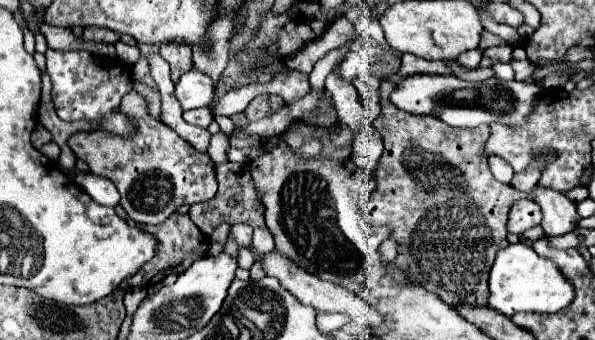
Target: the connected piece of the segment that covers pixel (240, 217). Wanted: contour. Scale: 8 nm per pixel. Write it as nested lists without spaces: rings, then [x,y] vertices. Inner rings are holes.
[[[224,163],[216,167],[216,179],[218,179],[218,193],[214,199],[190,205],[190,217],[198,225],[198,229],[210,237],[210,231],[214,231],[220,223],[250,223],[252,227],[264,225],[264,207],[256,193],[256,187],[252,183],[248,167],[240,167],[236,163]]]

